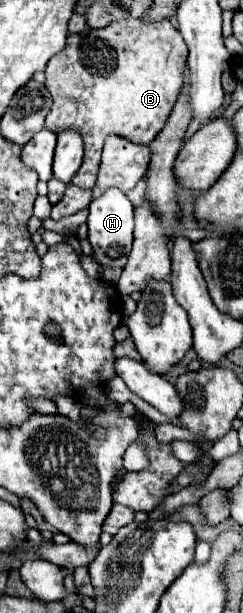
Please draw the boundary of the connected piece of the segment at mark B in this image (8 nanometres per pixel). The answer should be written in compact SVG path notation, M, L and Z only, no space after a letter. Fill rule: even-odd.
M145 17L125 19L103 29L85 29L81 35L67 37L65 49L51 57L45 69L45 87L53 97L53 107L45 119L45 127L55 133L63 129L75 129L85 141L85 157L81 169L71 179L73 185L81 189L95 187L105 137L119 135L131 143L141 145L149 145L157 137L181 91L187 53L189 51L185 51L185 41L181 39L181 33L167 19L163 19L161 23L149 23L149 19Z

